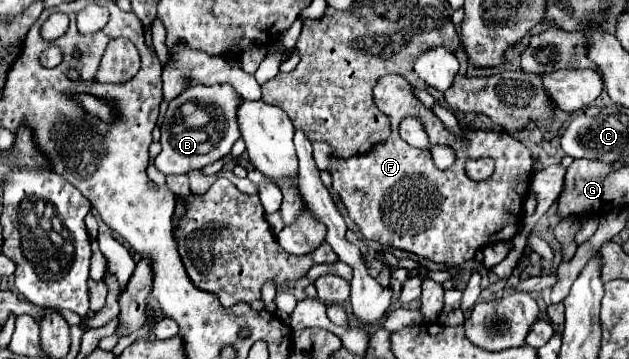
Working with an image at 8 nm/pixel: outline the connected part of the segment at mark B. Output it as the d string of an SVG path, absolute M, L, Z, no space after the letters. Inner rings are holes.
M214 84L214 86L190 86L182 90L170 104L164 114L162 122L162 152L154 160L156 168L164 174L188 174L190 170L200 170L210 162L216 162L230 154L232 144L240 138L238 128L238 106L242 104L242 96L228 84ZM192 102L194 108L184 110L184 104ZM214 118L214 130L206 126ZM210 128L210 130L208 130Z

